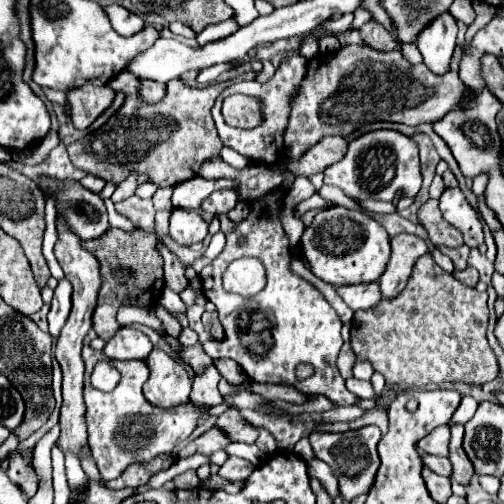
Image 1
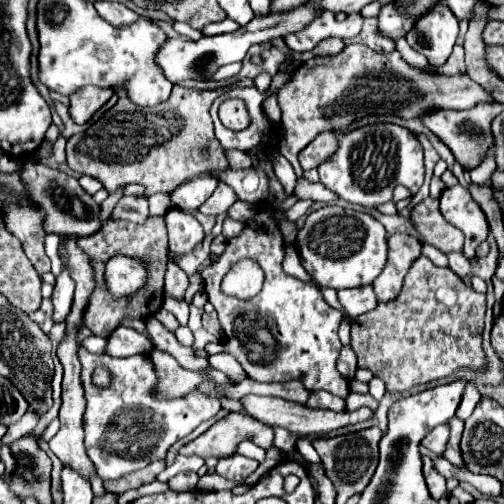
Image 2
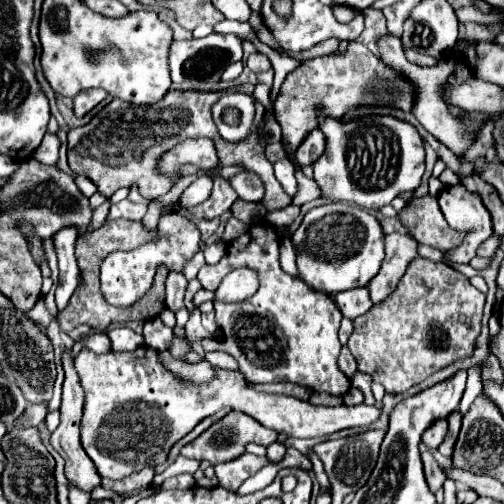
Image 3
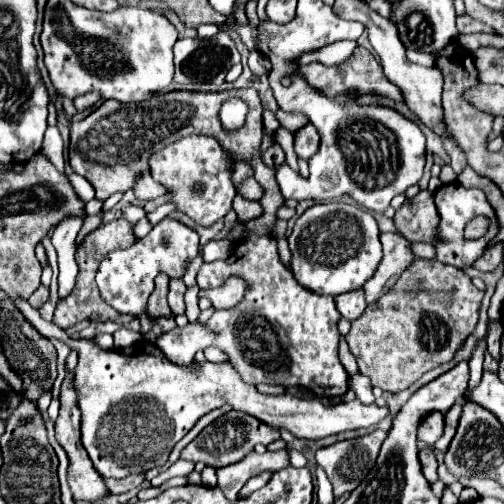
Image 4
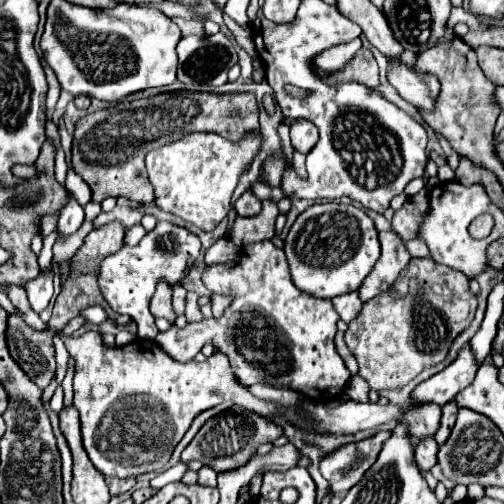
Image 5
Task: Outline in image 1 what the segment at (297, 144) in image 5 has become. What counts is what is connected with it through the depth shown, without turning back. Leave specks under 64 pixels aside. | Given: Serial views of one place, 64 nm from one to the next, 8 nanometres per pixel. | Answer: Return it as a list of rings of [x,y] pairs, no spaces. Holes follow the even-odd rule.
[[[324,136],[312,148],[308,148],[298,162],[294,162],[294,174],[310,176],[322,172],[328,164],[334,164],[344,156],[346,140],[342,136]]]

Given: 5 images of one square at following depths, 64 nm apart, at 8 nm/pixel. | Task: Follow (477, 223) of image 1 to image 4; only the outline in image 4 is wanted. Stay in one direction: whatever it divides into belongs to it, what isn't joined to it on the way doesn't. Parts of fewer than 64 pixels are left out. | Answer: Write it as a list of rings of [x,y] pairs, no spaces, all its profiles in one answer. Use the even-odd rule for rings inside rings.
[[[452,182],[452,184],[440,186],[440,188],[434,192],[434,202],[436,202],[438,214],[440,214],[440,222],[438,222],[438,230],[436,230],[436,242],[434,242],[436,260],[442,262],[442,264],[450,264],[450,266],[454,266],[454,268],[460,268],[460,270],[466,270],[466,268],[474,266],[474,262],[484,254],[488,242],[490,242],[492,238],[496,238],[496,234],[498,234],[498,230],[500,230],[496,212],[494,212],[494,208],[490,206],[486,194],[484,194],[480,188],[464,188],[462,184]],[[476,216],[488,216],[488,218],[490,218],[488,234],[482,236],[482,238],[478,238],[478,240],[466,240],[466,238],[464,238],[464,228],[466,228],[466,224],[468,224],[472,218],[476,218]]]

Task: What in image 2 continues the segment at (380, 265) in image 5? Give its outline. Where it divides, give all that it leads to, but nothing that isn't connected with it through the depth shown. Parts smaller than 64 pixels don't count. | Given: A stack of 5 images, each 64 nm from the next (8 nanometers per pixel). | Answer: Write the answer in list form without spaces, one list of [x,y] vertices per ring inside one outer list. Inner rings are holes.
[[[392,234],[388,236],[388,262],[380,276],[374,280],[374,292],[378,302],[386,302],[398,296],[402,288],[402,278],[410,264],[420,256],[422,242],[416,236]]]

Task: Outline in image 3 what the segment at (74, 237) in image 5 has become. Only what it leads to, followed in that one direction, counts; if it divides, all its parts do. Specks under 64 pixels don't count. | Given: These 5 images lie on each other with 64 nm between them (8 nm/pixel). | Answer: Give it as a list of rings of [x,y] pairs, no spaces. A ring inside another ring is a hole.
[[[107,199],[93,212],[91,224],[89,225],[88,231],[92,231],[104,225],[107,220],[106,218],[109,213],[110,206],[111,202]]]

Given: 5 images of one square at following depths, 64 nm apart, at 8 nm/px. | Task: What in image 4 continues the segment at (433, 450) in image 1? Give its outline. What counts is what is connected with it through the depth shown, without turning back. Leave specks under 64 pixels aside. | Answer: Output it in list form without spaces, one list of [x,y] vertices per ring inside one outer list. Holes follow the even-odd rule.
[[[430,412],[418,426],[418,440],[426,446],[434,446],[434,442],[440,438],[440,432],[444,432],[444,414]]]

